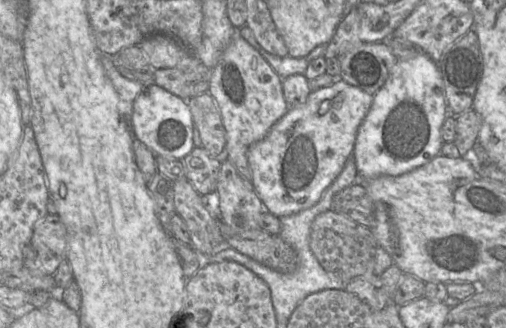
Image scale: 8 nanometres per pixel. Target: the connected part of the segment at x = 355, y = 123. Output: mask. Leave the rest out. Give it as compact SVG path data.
M338 79L330 86L310 91L304 104L289 106L269 133L249 148L247 157L251 183L268 212L277 217L288 216L319 201L353 154L358 129L372 104L373 96Z

